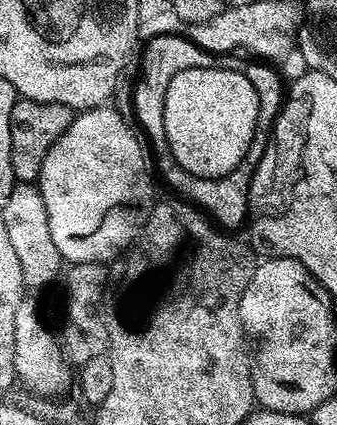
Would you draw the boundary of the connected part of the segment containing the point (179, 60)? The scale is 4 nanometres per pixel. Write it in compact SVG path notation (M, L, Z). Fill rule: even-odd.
M172 32L170 34L157 34L148 37L147 47L143 50L143 67L139 70L139 83L135 86L135 118L139 121L138 129L144 135L148 134L153 141L159 144L166 143L165 136L165 92L169 88L169 80L173 80L173 76L177 76L177 72L181 72L190 66L213 66L218 65L224 68L231 68L236 65L234 53L213 55L208 50L203 50L190 37L184 36L182 33Z

